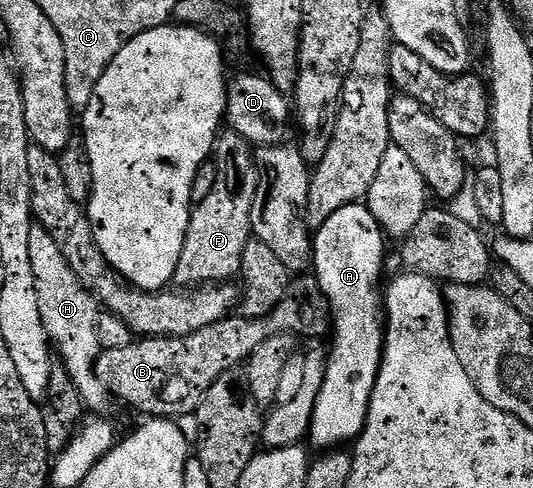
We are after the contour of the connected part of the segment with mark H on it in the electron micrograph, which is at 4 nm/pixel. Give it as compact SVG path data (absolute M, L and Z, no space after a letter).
M34 226L31 230L31 258L35 270L35 290L39 290L39 314L43 314L43 326L55 345L60 363L70 372L84 407L89 410L101 408L111 400L109 391L97 376L97 359L103 351L97 327L103 309L92 292L81 285L63 250L59 250L55 238L51 238L43 227Z

